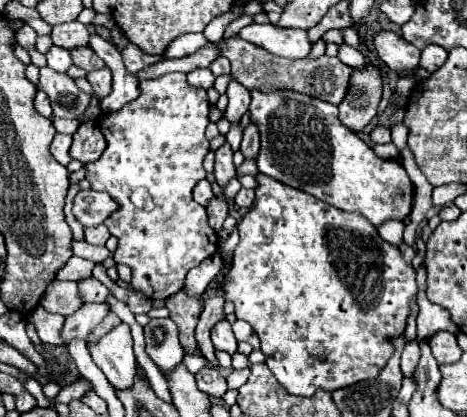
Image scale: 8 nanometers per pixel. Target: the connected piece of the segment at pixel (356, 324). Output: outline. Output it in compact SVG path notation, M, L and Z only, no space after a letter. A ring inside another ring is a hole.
M262 173L256 175L258 179L258 187L255 188L255 201L250 209L250 213L244 215L244 219L238 223L240 227L240 243L234 251L234 263L228 275L228 281L224 285L226 291L226 301L234 303L236 307L236 317L242 321L248 321L254 329L254 333L260 339L260 351L266 355L266 365L268 369L274 373L274 377L278 379L278 383L292 395L298 397L312 397L318 389L324 391L336 391L336 389L344 389L348 385L354 385L358 381L364 379L372 379L378 377L380 369L384 369L384 365L388 363L388 359L392 357L392 353L396 351L394 347L394 339L400 337L406 329L408 317L410 317L410 303L412 299L418 295L418 283L416 283L416 271L412 267L412 261L404 261L402 253L396 245L384 241L376 227L366 219L360 217L360 213L346 213L342 209L336 209L304 191L292 189L276 179L268 179Z

